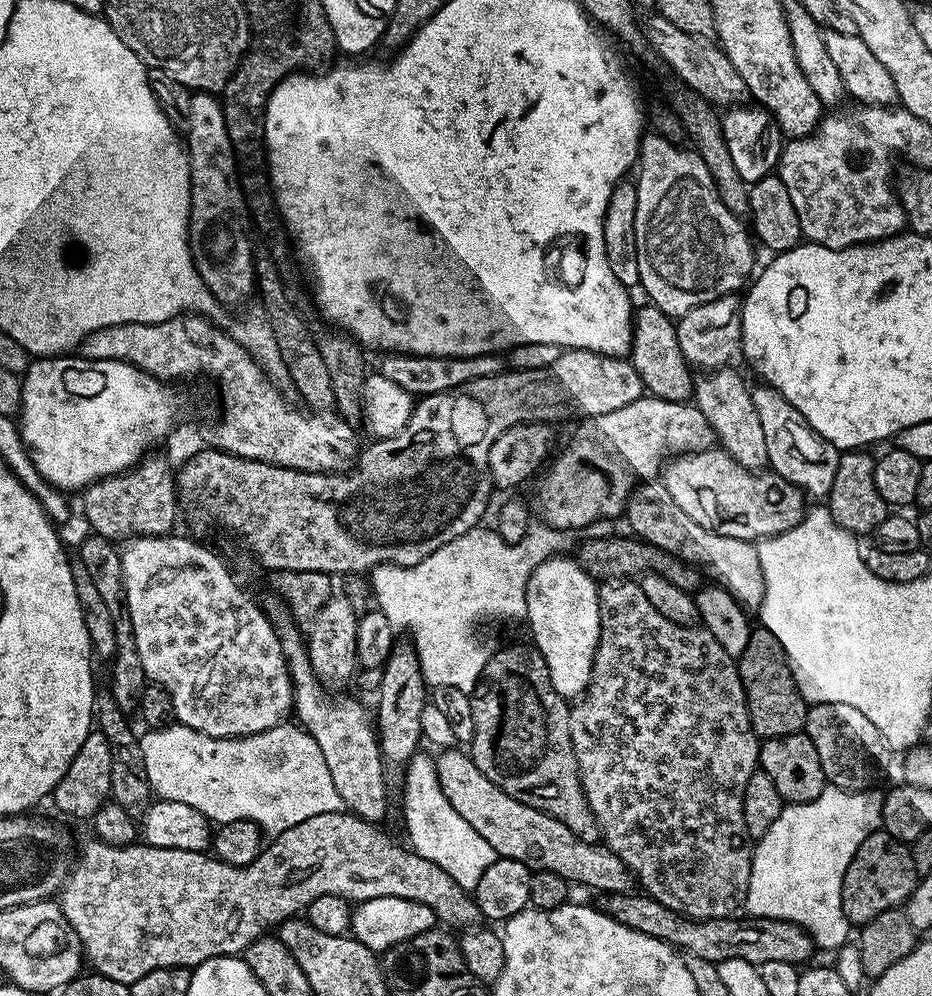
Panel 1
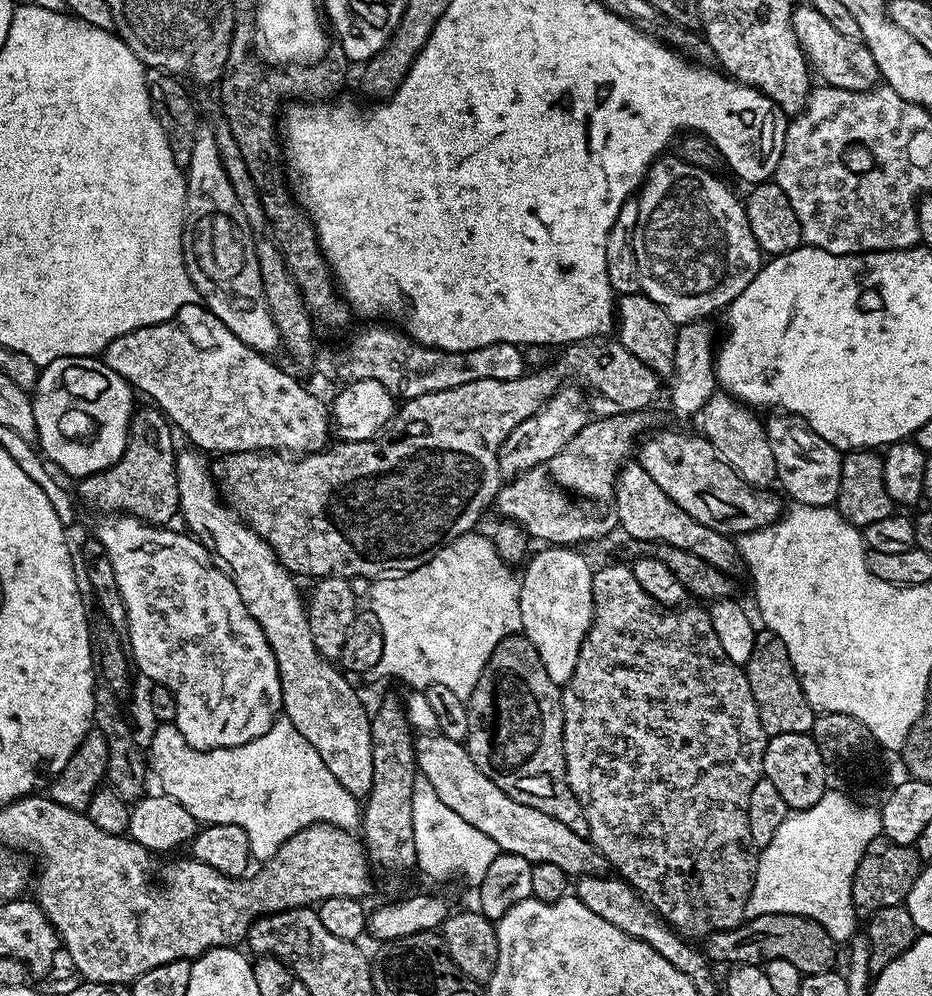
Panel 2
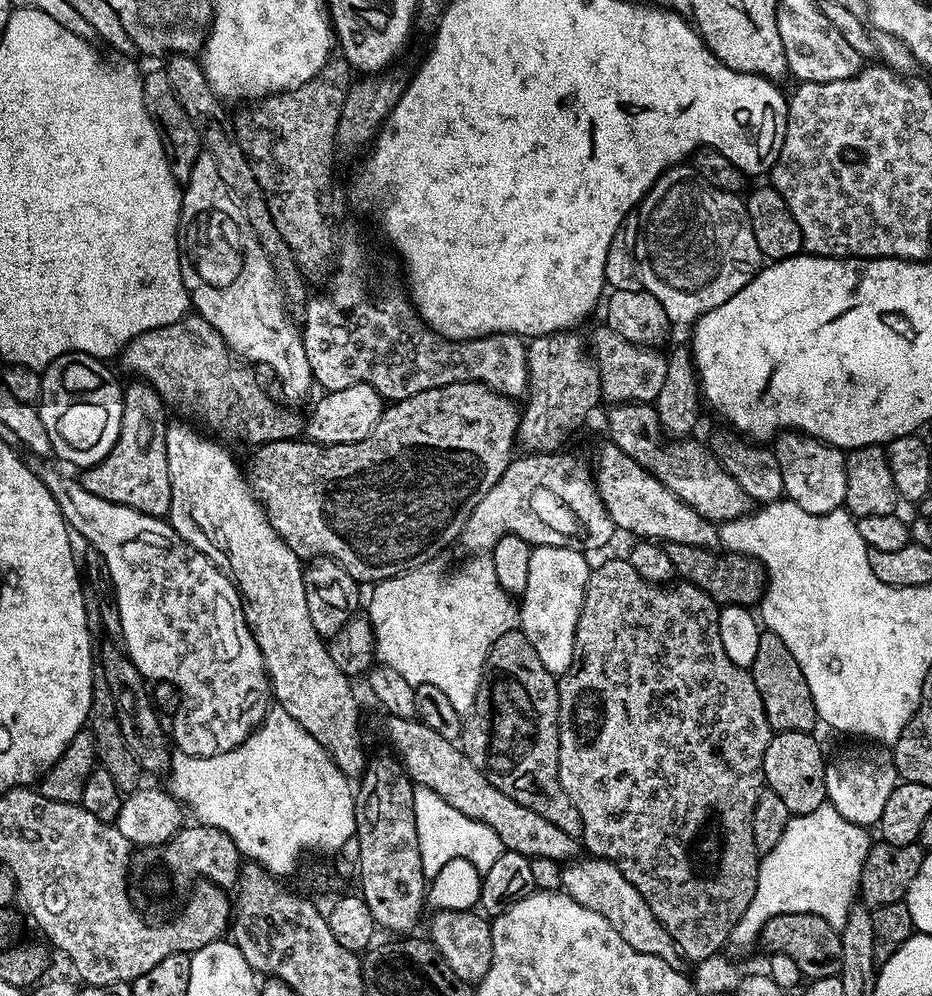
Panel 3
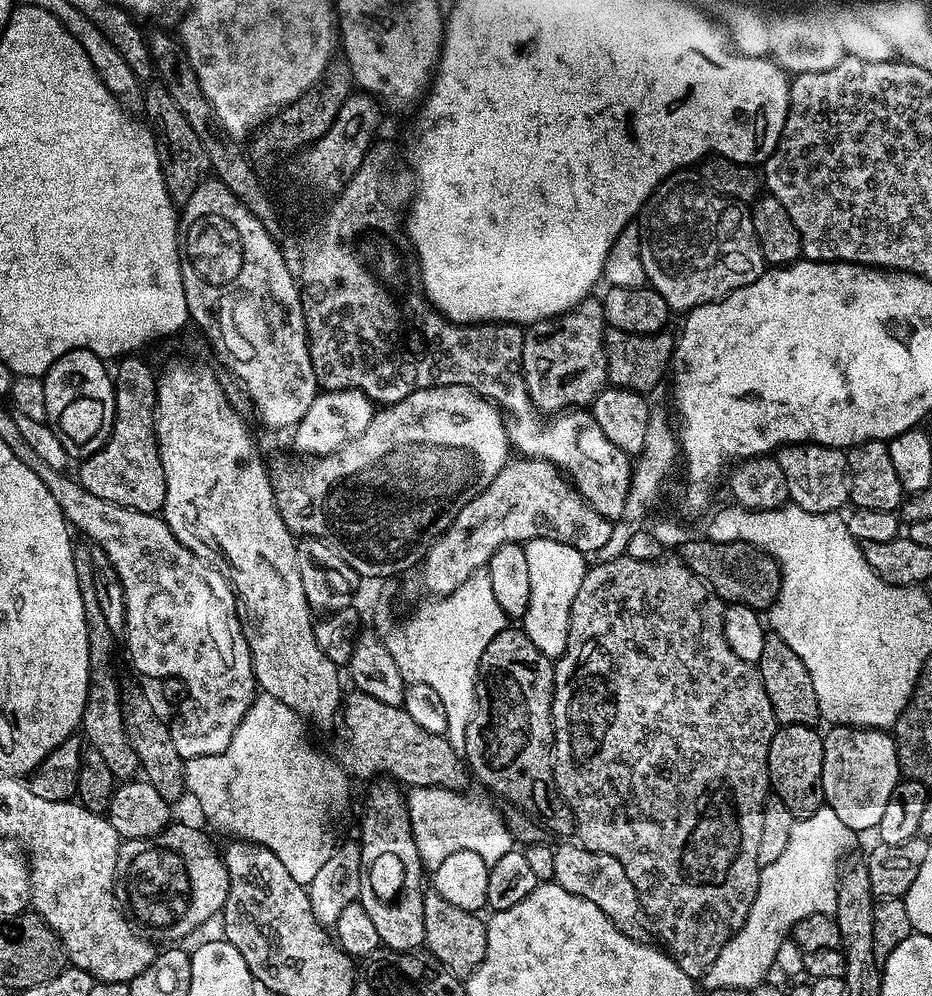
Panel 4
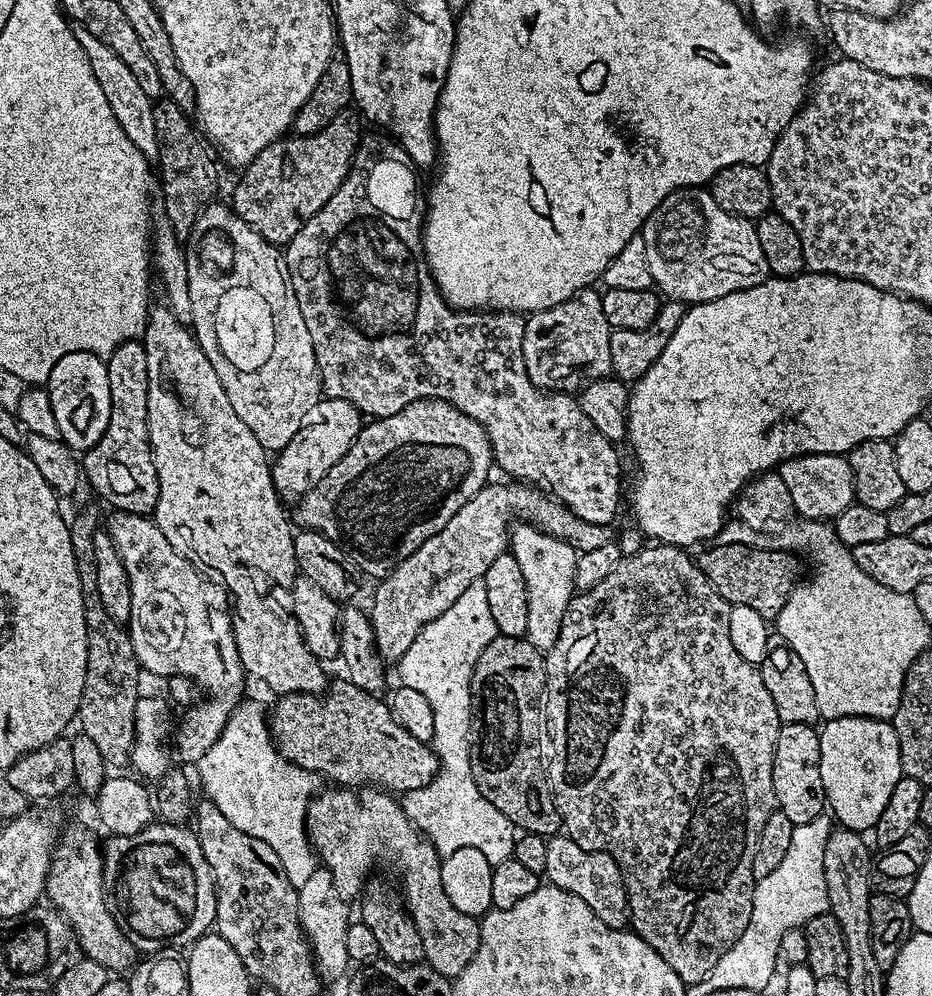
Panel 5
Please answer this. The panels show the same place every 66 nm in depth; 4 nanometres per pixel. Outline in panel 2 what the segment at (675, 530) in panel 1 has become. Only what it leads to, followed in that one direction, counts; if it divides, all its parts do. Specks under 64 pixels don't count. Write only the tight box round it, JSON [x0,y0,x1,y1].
[614,462,738,573]

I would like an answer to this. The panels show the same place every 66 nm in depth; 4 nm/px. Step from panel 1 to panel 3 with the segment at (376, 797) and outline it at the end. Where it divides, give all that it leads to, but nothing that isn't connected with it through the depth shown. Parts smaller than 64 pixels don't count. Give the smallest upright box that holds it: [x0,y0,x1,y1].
[166,423,366,778]

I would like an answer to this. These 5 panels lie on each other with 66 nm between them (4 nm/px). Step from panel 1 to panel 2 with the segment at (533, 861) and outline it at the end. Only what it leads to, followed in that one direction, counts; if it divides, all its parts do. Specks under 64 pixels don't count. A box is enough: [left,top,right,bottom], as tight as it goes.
[415,734,609,878]

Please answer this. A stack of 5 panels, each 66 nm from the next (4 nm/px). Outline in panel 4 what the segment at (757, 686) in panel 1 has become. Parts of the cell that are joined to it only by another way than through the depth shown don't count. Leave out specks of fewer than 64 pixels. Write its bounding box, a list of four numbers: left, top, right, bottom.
[754,630,821,729]

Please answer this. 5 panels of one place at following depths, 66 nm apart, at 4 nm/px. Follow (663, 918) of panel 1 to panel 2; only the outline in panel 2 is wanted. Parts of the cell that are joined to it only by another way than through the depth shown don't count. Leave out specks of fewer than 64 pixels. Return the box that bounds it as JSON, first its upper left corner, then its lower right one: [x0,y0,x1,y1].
[702,914,837,976]

